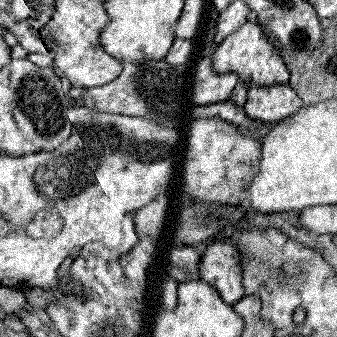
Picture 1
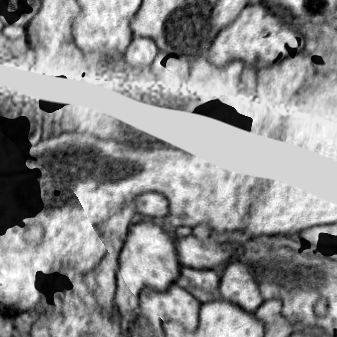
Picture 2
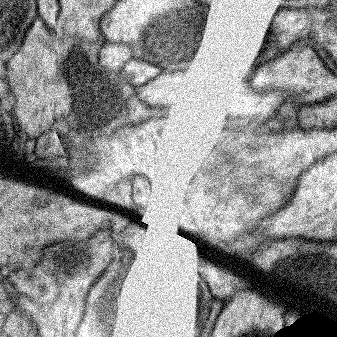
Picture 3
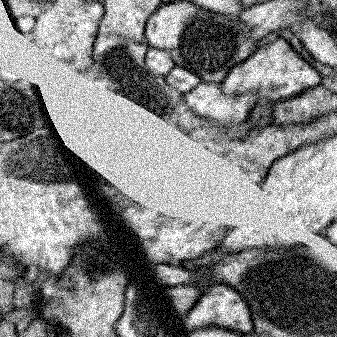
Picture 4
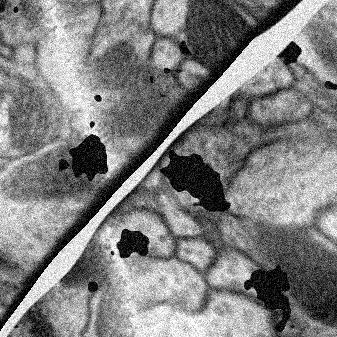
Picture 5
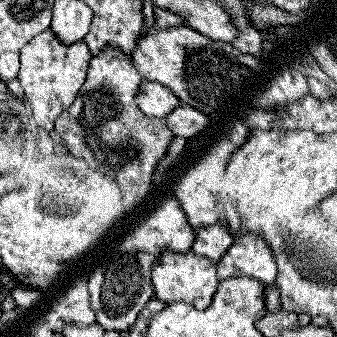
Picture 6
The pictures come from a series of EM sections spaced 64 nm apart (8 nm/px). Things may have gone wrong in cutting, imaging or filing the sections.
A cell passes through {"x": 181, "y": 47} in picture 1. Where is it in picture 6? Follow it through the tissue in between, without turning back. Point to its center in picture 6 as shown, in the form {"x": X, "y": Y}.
{"x": 155, "y": 99}

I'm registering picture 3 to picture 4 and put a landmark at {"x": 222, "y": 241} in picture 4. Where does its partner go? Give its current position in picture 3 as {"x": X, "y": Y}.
{"x": 254, "y": 225}

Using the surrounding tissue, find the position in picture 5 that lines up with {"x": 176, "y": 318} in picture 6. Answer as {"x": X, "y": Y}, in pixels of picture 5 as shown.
{"x": 157, "y": 319}

